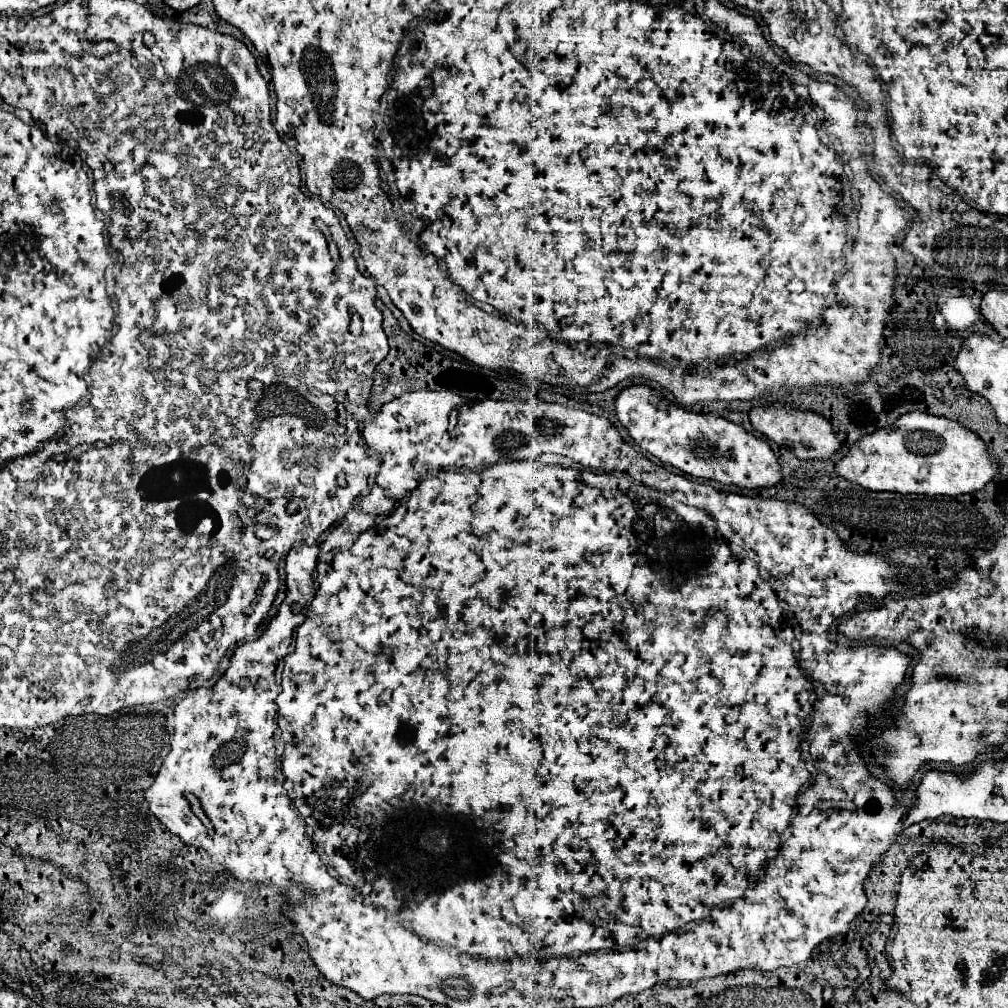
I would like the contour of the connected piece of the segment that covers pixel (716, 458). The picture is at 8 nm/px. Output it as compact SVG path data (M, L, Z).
M633 384L621 390L615 398L615 414L621 426L645 452L693 478L739 488L769 488L781 482L779 462L765 440L717 414L683 410L645 384Z

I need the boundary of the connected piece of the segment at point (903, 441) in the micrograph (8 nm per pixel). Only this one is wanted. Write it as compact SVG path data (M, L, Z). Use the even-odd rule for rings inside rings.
M913 410L897 418L889 428L875 430L857 440L847 456L835 464L835 470L845 480L867 490L959 496L981 490L997 474L997 462L989 458L983 440L969 428Z

